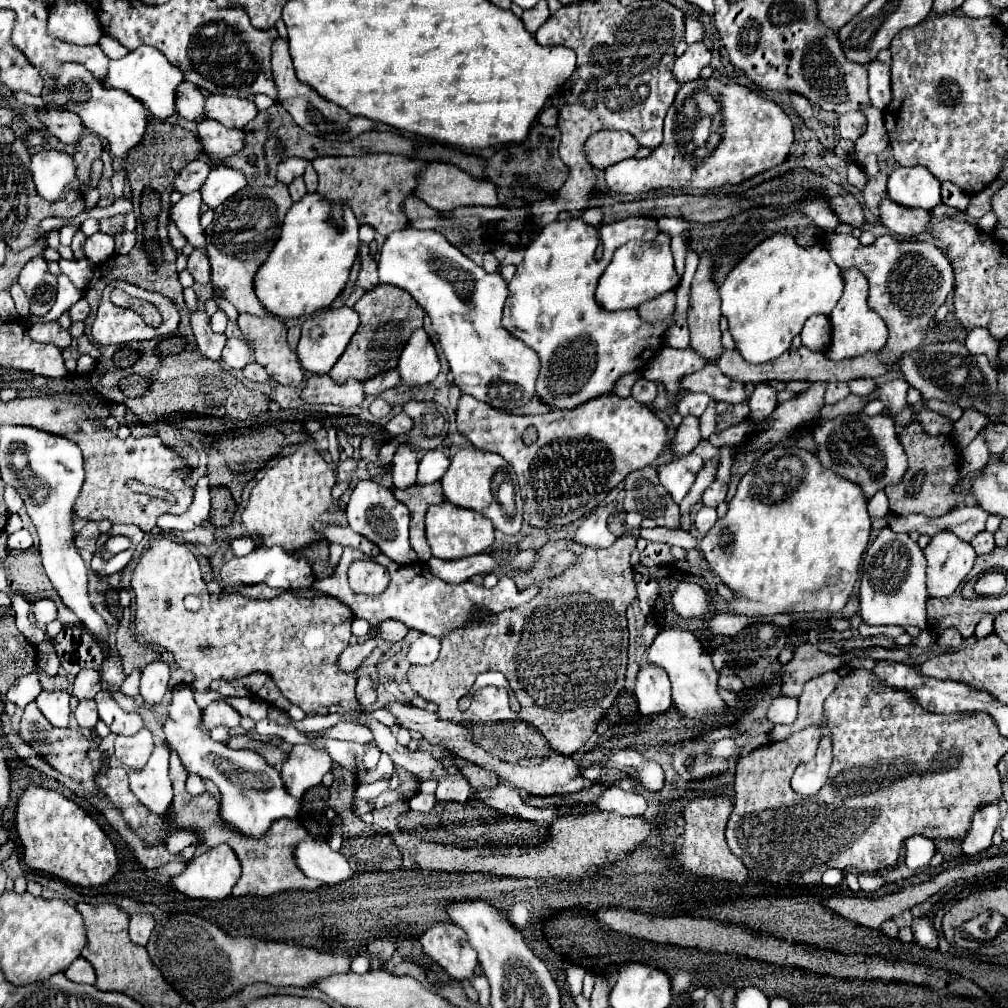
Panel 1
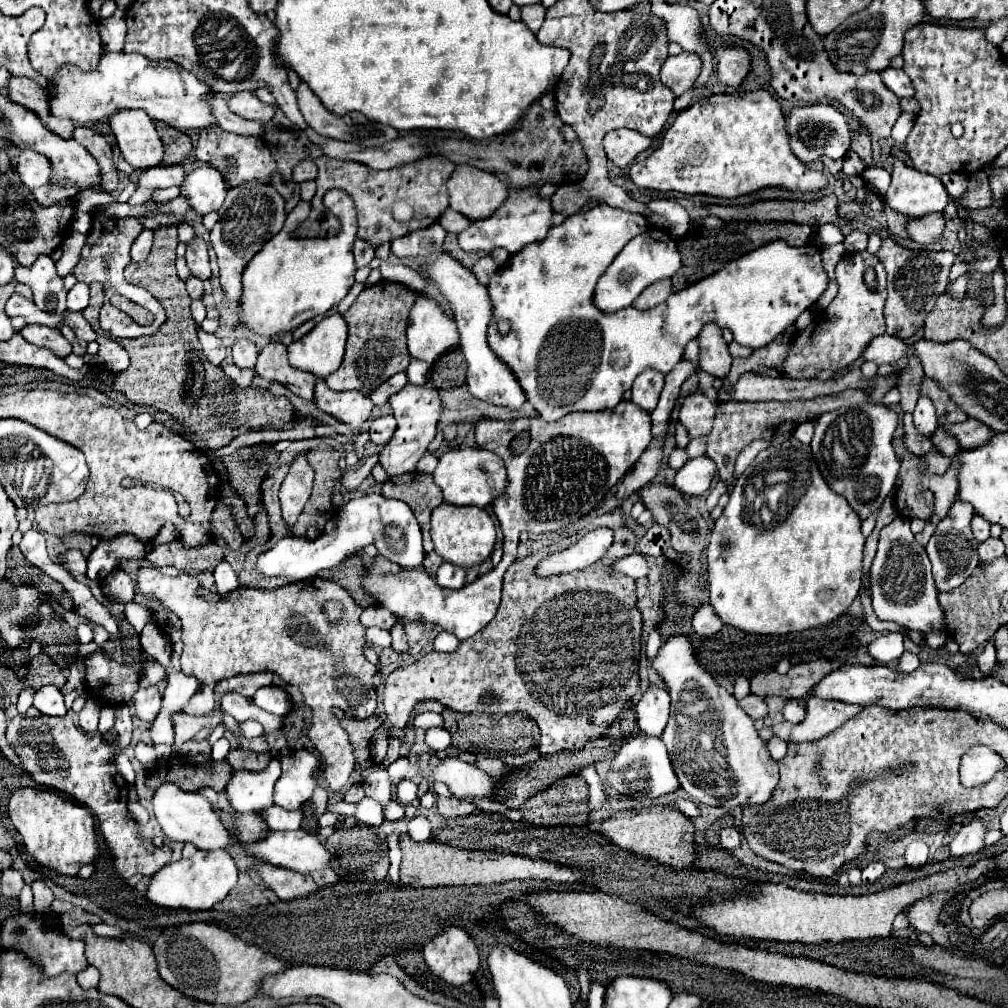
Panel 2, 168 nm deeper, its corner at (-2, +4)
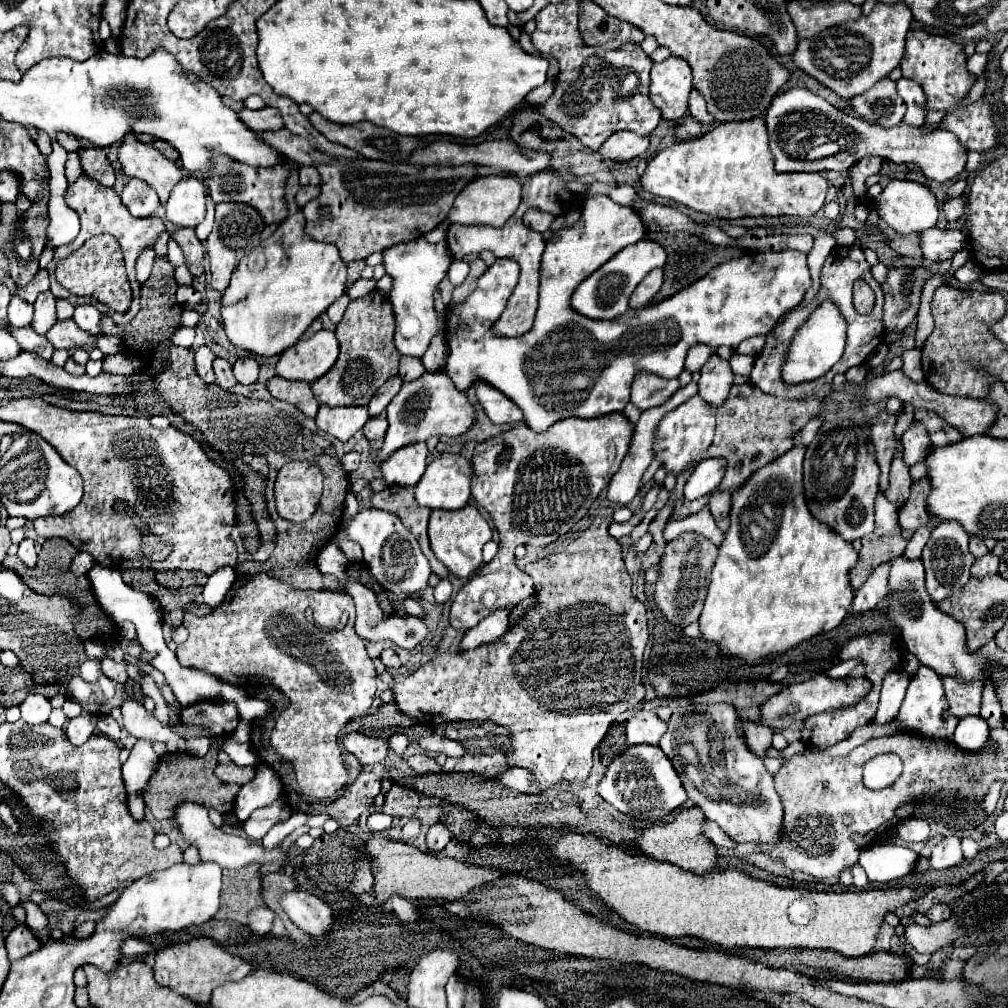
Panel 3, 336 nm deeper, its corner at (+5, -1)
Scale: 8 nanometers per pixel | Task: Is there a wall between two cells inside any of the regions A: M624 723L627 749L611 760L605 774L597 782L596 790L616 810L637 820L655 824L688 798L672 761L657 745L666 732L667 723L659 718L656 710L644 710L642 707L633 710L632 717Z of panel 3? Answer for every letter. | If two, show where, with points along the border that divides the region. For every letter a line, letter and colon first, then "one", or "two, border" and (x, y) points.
A: two, border (656, 745), (637, 743), (627, 747)

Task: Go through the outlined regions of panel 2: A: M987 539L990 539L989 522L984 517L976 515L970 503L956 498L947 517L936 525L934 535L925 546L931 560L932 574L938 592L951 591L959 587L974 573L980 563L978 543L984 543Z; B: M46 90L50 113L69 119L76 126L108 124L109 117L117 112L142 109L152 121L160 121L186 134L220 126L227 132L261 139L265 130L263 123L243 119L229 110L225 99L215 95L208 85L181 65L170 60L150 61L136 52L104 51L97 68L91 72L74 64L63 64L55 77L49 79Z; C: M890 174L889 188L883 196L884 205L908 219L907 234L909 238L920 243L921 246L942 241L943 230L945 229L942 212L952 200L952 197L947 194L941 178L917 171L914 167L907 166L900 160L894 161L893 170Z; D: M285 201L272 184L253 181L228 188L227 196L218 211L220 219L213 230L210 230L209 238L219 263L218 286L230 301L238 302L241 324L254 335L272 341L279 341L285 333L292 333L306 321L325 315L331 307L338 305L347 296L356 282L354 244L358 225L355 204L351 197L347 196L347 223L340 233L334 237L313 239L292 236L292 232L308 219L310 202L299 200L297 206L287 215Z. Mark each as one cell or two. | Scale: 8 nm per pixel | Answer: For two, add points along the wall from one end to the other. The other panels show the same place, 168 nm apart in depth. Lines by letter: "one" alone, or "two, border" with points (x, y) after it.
A: two, border (975, 513), (970, 520), (970, 529), (978, 542)
B: two, border (214, 94), (209, 103), (218, 125)
C: two, border (941, 213), (931, 212), (908, 220)
D: two, border (287, 215), (282, 227), (246, 263), (242, 271), (241, 295), (238, 298), (238, 302)

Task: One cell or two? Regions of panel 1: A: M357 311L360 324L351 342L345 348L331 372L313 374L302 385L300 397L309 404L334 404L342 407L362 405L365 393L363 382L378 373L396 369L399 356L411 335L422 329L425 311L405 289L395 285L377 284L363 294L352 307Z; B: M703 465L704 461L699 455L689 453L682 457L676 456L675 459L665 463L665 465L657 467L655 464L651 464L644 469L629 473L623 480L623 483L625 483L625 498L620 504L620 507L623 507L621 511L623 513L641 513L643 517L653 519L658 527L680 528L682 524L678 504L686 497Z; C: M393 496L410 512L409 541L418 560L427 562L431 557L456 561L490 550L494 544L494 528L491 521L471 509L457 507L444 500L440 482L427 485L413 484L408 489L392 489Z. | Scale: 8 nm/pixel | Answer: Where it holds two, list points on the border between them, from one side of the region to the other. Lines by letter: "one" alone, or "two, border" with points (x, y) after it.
A: two, border (328, 373), (338, 383), (348, 379), (362, 382)
B: two, border (657, 467), (658, 481), (677, 504)
C: two, border (444, 500), (431, 504), (425, 511), (424, 537), (432, 556)

